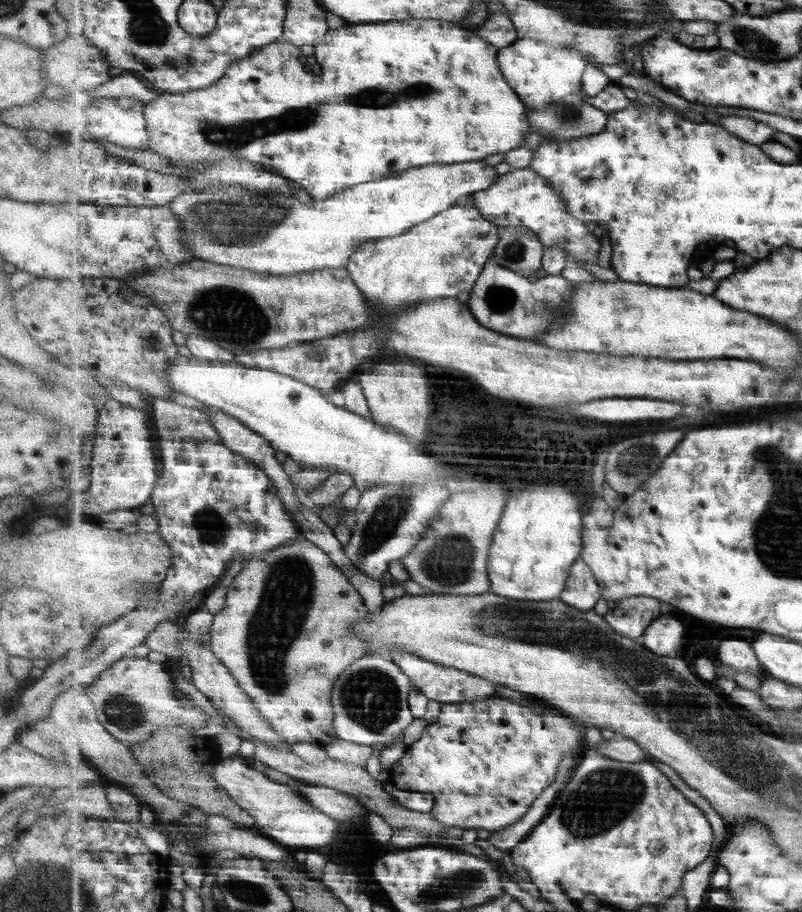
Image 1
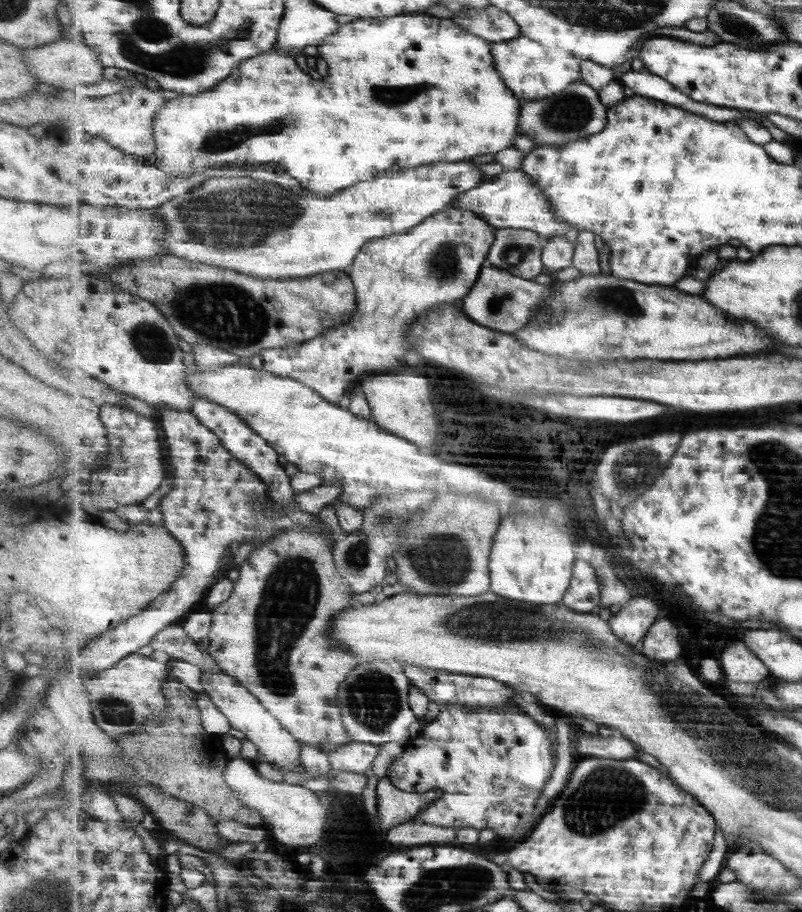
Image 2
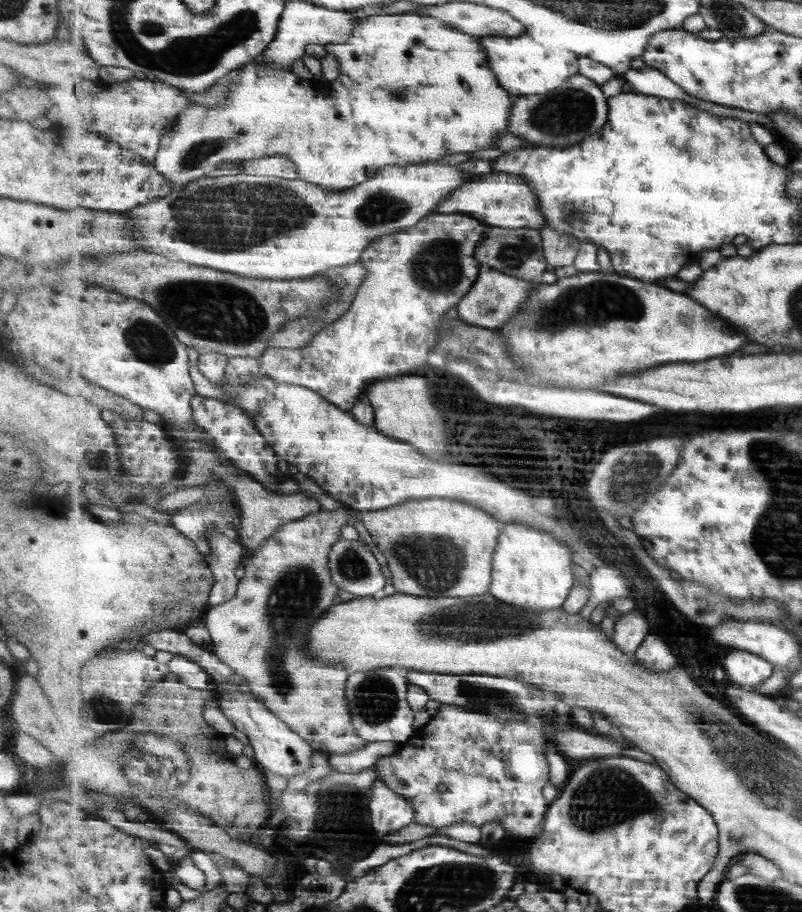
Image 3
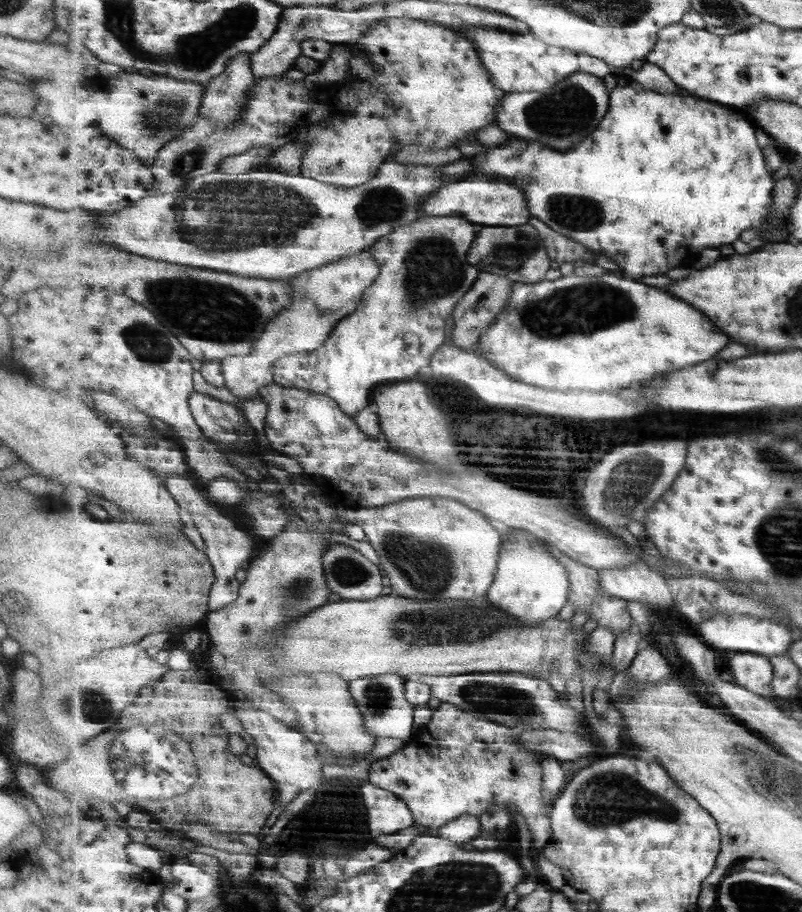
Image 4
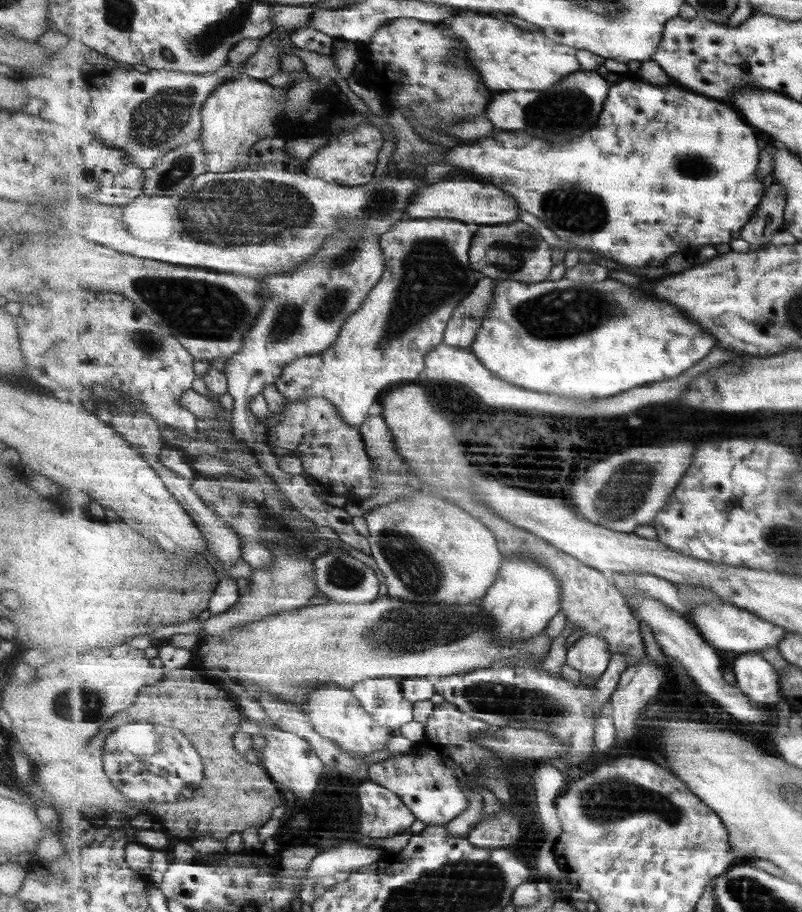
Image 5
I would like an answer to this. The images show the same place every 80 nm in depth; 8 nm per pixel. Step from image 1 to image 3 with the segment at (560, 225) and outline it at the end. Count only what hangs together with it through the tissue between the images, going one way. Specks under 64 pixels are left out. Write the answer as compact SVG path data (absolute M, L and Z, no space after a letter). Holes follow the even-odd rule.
M507 172L485 173L481 179L476 177L463 183L463 186L445 196L436 210L441 214L457 213L475 217L475 220L480 220L489 227L510 229L529 227L540 230L543 225L548 225L540 213L538 198L531 187L525 184L520 176Z

